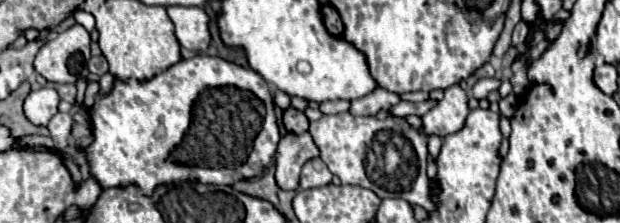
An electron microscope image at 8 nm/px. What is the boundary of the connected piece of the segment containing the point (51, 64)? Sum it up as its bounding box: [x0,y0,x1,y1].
[34,25,90,83]

